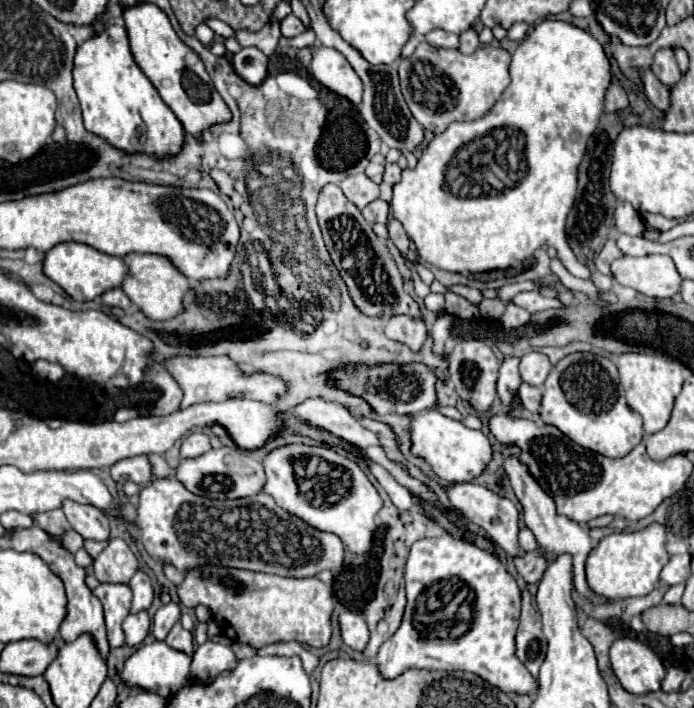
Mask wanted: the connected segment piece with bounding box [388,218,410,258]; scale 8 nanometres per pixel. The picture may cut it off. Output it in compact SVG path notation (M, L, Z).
M392 218L392 220L388 222L388 232L390 232L390 240L398 246L398 250L400 250L402 256L406 258L406 250L408 250L408 246L410 246L410 238L408 238L408 234L404 232L402 224Z

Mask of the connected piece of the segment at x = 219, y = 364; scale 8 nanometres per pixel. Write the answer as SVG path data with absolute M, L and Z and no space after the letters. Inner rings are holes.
M172 356L164 360L162 366L170 372L170 376L178 382L178 386L184 392L180 408L188 408L200 402L222 402L236 396L248 396L252 400L272 404L280 394L284 394L284 384L280 378L266 372L254 372L252 376L242 376L240 366L226 356L208 356L208 358L206 356Z

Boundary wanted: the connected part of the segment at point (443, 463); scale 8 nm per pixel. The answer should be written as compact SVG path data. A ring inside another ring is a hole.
M428 410L412 416L412 454L426 458L432 470L444 482L472 482L478 478L492 460L492 448L488 438L480 430L470 430L462 422L442 416L438 410Z

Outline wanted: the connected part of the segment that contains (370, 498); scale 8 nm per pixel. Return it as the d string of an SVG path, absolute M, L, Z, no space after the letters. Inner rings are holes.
M284 444L284 446L272 450L264 458L262 464L264 464L264 472L266 472L266 484L262 490L268 492L276 500L276 504L280 504L280 508L298 516L306 524L320 528L322 532L332 532L332 534L340 536L344 546L348 546L348 550L354 554L366 554L370 550L372 536L378 528L376 512L382 508L382 498L378 496L376 488L372 486L368 476L362 472L362 468L354 460L338 454L334 448L328 448L328 446ZM304 456L320 456L324 462L330 460L334 468L344 470L342 478L330 478L328 476L328 488L330 490L310 488L310 490L302 492L300 484L296 480L296 474L292 472L292 460L304 460Z

